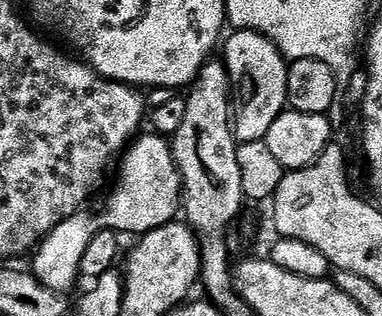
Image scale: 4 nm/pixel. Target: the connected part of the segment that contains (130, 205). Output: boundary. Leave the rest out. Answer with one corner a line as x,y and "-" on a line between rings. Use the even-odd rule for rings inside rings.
164,135
151,136
137,136
131,142
133,145
127,146
128,154
120,161
120,178
117,179
116,186
113,187
101,213
81,211
67,217
62,223
55,225
42,238
40,244
35,246
36,258
30,265
31,272
55,293
67,294
68,288
78,281
82,254
86,251
90,239
94,239
94,235
98,235
103,229
128,225
130,232
143,235
168,224
181,212
180,173
176,169
169,138

